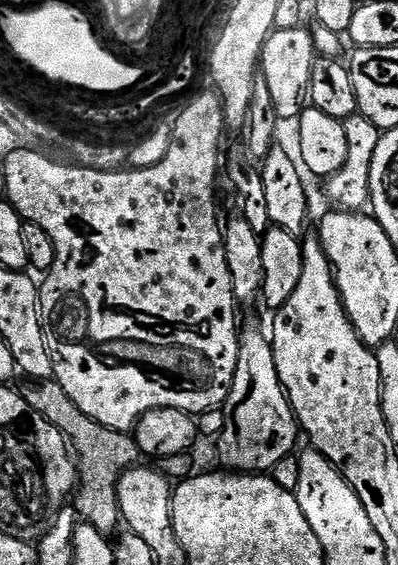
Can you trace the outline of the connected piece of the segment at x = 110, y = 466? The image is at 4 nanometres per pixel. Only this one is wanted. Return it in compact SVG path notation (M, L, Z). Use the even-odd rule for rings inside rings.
M54 378L47 380L33 379L19 385L18 391L26 398L26 402L46 422L50 422L62 433L74 453L78 469L78 487L74 492L76 512L83 523L97 528L99 532L112 534L116 527L121 527L122 517L118 506L118 482L122 474L129 468L141 463L142 453L136 445L135 435L110 430L102 426L102 422L94 422L90 414L82 414L74 402L70 402L70 394L62 390L62 386Z

